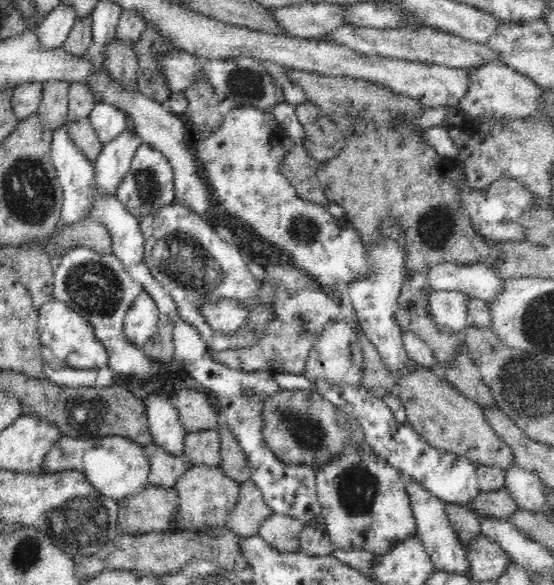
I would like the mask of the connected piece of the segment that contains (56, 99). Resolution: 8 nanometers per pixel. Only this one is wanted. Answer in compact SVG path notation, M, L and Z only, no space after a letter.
M49 80L43 83L43 95L38 114L51 129L67 124L68 121L68 91L70 82Z

